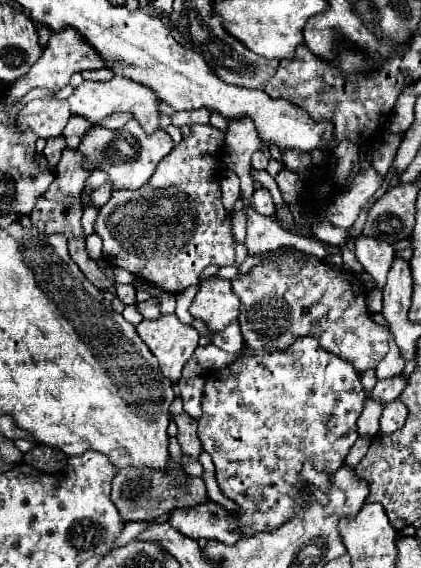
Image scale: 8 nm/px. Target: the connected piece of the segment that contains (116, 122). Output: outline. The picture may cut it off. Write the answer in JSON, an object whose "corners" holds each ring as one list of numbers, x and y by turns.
{"corners":[[113,114,113,116,103,118,103,120,99,122,99,126,107,128,107,130,119,130,119,128,123,128,125,122,131,120,131,118,133,118,133,116,127,116,127,114]]}

